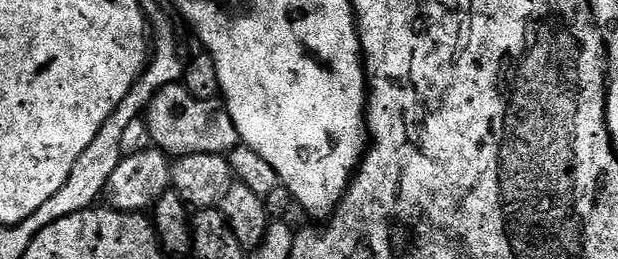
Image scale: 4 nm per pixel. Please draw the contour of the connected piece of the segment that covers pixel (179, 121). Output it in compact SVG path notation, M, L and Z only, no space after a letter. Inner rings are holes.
M170 83L155 93L146 107L144 118L152 133L152 144L167 156L181 157L192 153L226 155L239 146L238 130L225 106L218 99L197 99L181 83Z

